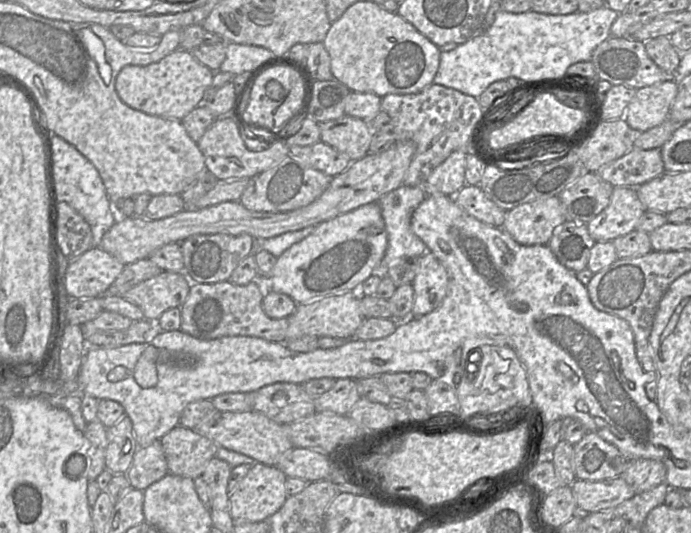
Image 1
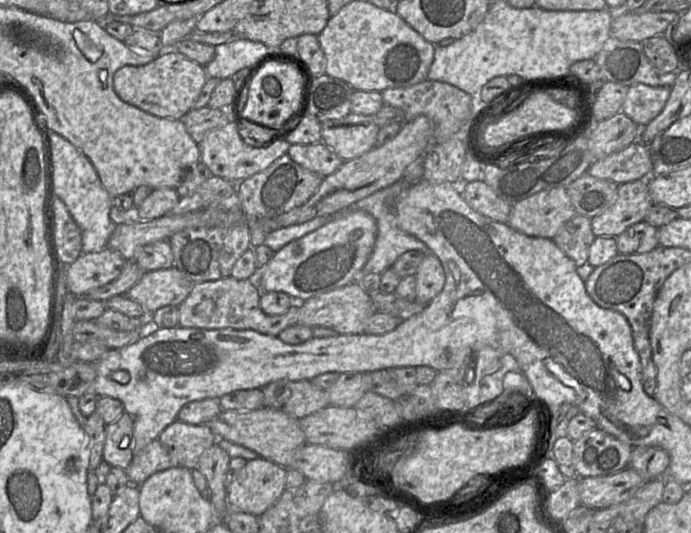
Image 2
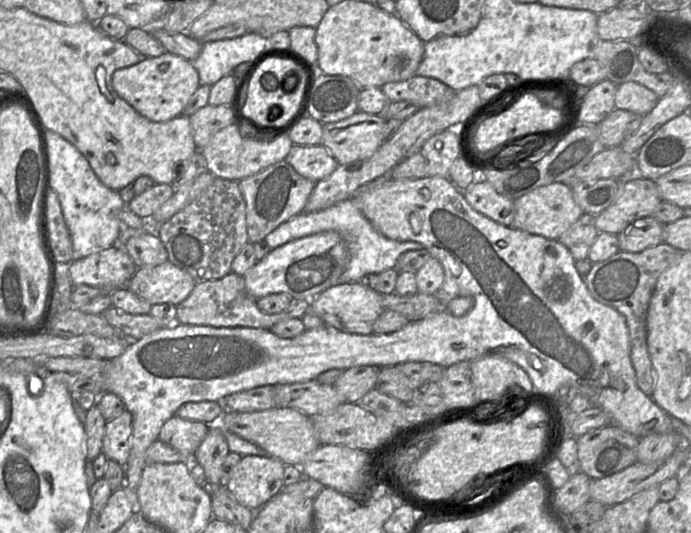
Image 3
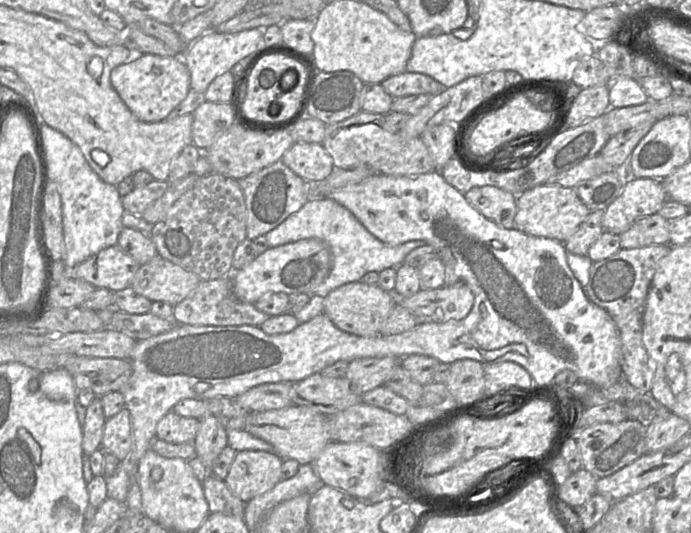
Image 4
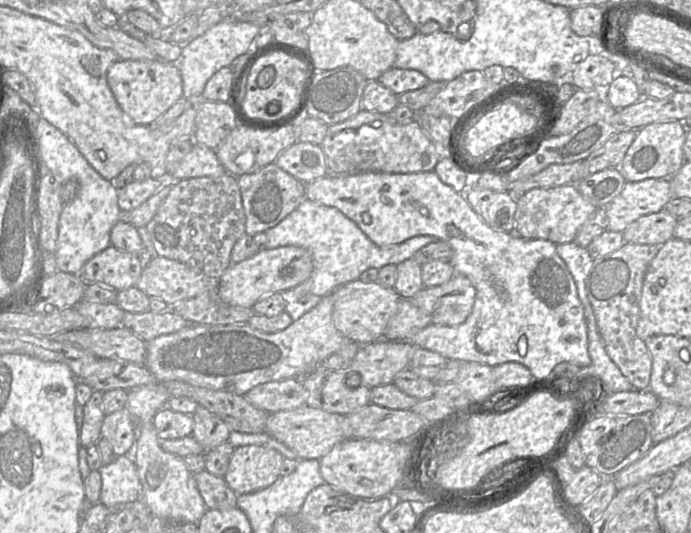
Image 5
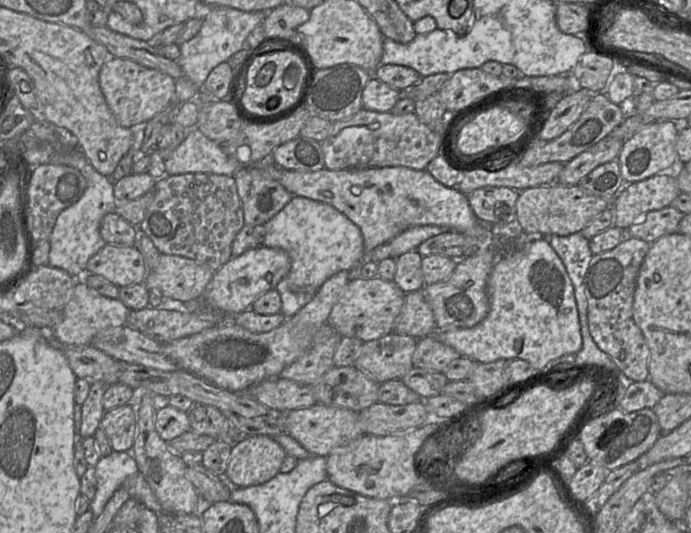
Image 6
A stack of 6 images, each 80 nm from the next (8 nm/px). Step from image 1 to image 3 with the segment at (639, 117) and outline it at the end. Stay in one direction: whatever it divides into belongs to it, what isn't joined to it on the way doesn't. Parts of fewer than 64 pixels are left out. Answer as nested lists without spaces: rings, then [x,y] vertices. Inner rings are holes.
[[[629,81],[618,85],[615,94],[615,108],[646,115],[657,104],[659,97],[644,85]]]

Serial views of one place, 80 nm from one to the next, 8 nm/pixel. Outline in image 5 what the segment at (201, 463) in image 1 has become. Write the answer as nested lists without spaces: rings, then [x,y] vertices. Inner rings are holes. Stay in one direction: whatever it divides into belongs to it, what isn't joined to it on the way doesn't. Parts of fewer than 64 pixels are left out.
[[[164,407],[154,416],[153,424],[161,440],[178,439],[192,435],[194,421],[192,415]]]

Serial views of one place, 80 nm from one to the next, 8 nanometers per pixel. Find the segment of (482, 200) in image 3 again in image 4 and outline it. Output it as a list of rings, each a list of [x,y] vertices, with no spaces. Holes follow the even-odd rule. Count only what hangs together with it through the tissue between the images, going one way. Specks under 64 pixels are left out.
[[[493,184],[474,186],[464,196],[487,219],[505,229],[514,228],[517,196]]]

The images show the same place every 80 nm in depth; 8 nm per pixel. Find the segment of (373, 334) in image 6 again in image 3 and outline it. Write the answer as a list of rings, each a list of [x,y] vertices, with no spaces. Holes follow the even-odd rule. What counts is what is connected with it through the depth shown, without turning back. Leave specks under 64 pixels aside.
[[[360,281],[338,284],[328,288],[310,299],[310,308],[325,325],[352,334],[369,335],[373,333],[373,324],[384,311],[382,295],[363,285]]]

